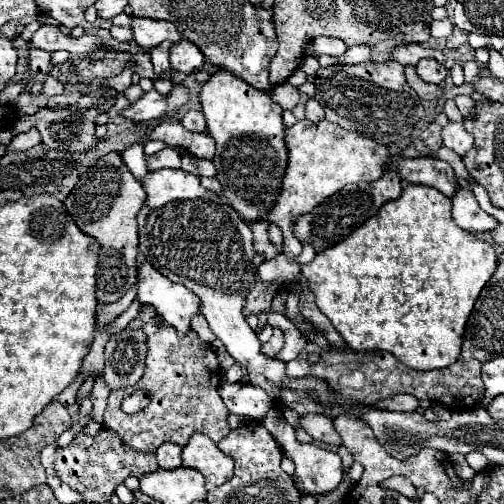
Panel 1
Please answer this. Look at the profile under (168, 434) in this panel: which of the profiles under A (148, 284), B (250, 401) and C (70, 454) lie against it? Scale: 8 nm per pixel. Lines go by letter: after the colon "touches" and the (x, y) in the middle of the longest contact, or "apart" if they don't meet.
A: touches (175, 330)
B: touches (222, 399)
C: touches (126, 443)

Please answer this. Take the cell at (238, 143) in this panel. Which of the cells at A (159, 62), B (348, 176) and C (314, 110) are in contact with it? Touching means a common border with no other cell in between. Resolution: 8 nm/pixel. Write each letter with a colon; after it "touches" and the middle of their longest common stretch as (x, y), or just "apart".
A: apart
B: touches (283, 174)
C: apart

